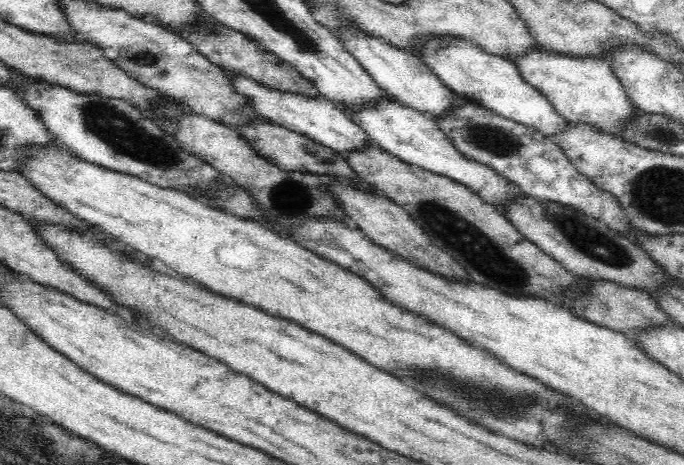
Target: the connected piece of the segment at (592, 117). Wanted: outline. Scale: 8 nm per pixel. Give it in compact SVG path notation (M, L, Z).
M536 45L520 52L520 56L506 56L526 83L532 85L548 100L555 112L565 120L585 122L602 133L615 136L628 116L634 116L633 105L624 94L620 81L614 76L612 67L602 58L595 56L570 56L564 52L550 52Z

